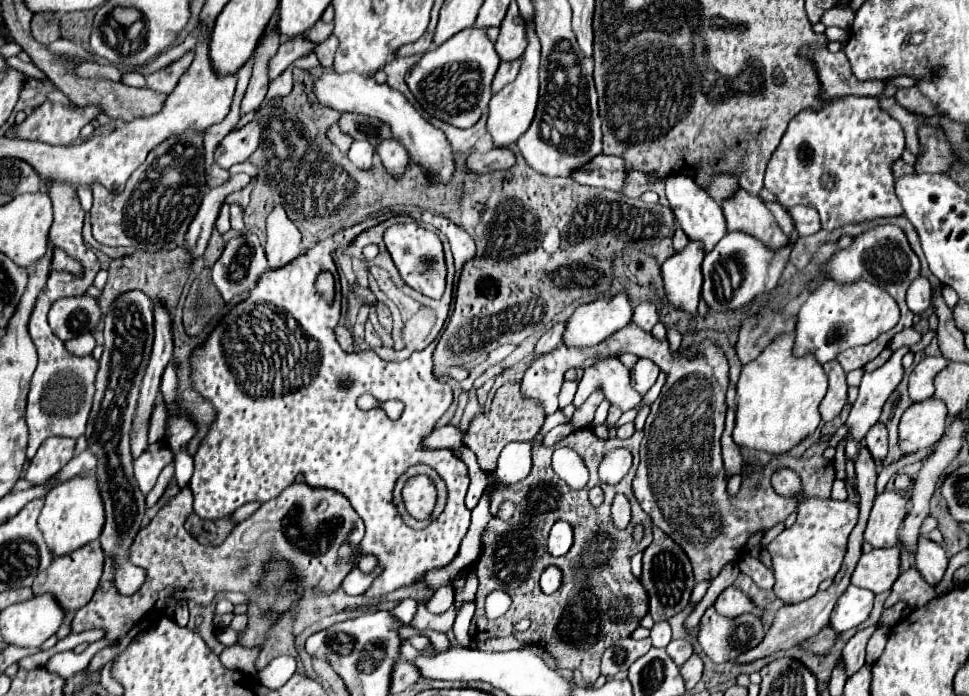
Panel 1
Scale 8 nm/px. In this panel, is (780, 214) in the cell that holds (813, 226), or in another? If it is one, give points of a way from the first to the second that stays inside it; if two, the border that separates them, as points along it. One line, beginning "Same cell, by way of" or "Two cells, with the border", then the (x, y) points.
Two cells, with the border (787, 208), (789, 214), (791, 214), (793, 220), (795, 221), (795, 234)

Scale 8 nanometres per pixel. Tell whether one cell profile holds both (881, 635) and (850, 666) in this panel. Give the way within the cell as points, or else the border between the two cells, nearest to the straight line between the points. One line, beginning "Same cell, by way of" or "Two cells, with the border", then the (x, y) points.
Two cells, with the border (866, 664), (865, 658), (867, 643), (871, 636), (873, 636), (873, 633), (878, 629), (879, 625)

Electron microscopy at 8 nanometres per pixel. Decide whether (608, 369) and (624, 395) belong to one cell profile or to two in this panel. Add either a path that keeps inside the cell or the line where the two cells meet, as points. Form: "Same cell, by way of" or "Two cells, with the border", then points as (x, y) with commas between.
Same cell, by way of (611, 384)

